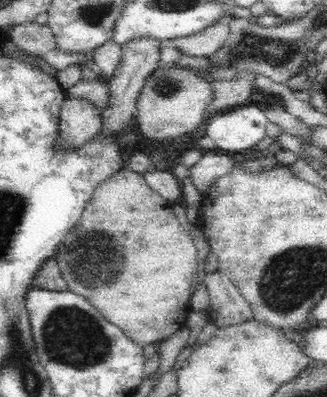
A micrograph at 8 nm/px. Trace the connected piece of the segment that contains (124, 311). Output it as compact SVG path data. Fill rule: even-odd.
M125 167L101 182L92 197L79 222L69 230L69 234L59 243L55 254L52 256L61 271L61 276L68 290L85 298L95 310L99 311L105 319L119 328L125 334L125 337L133 342L134 345L137 345L137 347L143 349L145 346L153 344L153 342L167 340L171 334L175 334L177 330L181 330L181 328L186 326L187 316L192 310L190 296L196 278L197 252L191 237L177 221L175 213L173 213L173 203L167 201L167 199L163 198L161 194L147 184L143 172L137 172L132 168Z

